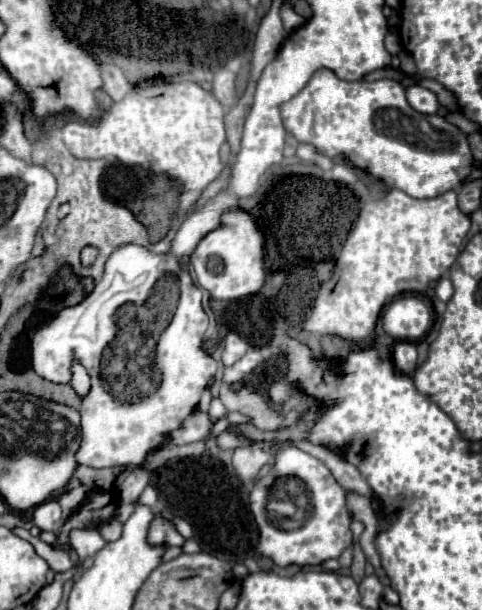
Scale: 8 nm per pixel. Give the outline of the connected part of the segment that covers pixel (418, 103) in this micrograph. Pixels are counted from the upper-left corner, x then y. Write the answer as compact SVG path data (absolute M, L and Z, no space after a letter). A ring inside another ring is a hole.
M413 84L407 88L407 100L421 114L435 114L441 108L437 96L431 90L421 88L419 84Z

